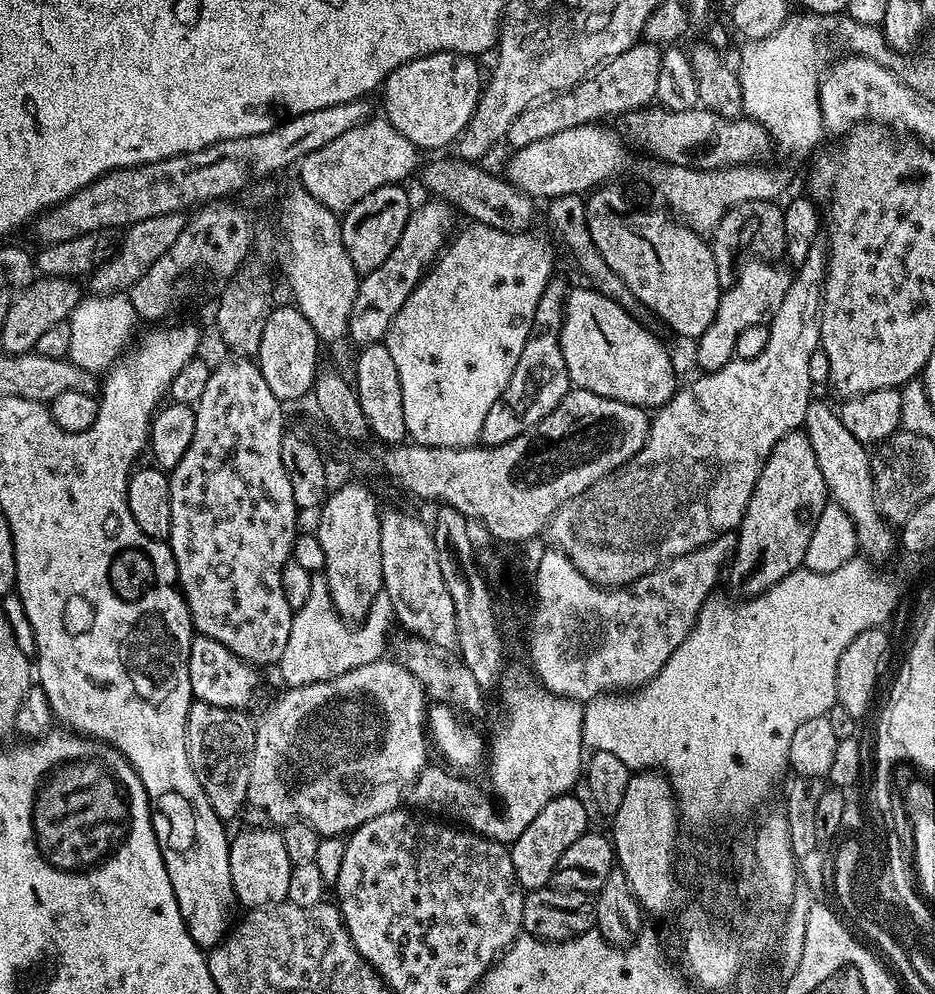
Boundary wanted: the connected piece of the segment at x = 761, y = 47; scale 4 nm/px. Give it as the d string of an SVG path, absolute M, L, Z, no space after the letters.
M815 14L793 15L774 34L761 40L747 41L740 52L738 75L742 86L743 115L750 120L757 120L773 141L784 152L812 152L817 151L816 143L820 135L825 135L826 129L822 122L820 109L820 77L821 65L816 65L816 51L819 50L820 35L824 32L825 21Z

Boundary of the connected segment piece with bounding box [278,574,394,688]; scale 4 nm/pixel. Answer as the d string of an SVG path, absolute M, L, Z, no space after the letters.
M322 574L313 575L310 582L310 598L301 609L293 611L290 638L286 641L286 650L282 650L282 658L278 665L280 676L288 688L310 686L318 682L326 682L346 674L350 670L358 670L358 666L366 666L375 660L385 659L388 648L388 631L394 626L392 603L386 595L379 595L373 602L368 616L362 622L364 628L364 656L360 656L360 636L353 625L343 620L334 606L328 589L328 579Z

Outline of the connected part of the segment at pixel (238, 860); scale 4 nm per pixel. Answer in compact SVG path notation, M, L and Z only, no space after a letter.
M272 826L248 828L231 837L228 845L230 854L230 878L234 886L236 903L244 910L268 908L271 904L282 904L288 899L292 863L286 855L283 831Z

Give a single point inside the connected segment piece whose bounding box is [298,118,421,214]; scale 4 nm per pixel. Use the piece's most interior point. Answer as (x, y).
(372, 154)

